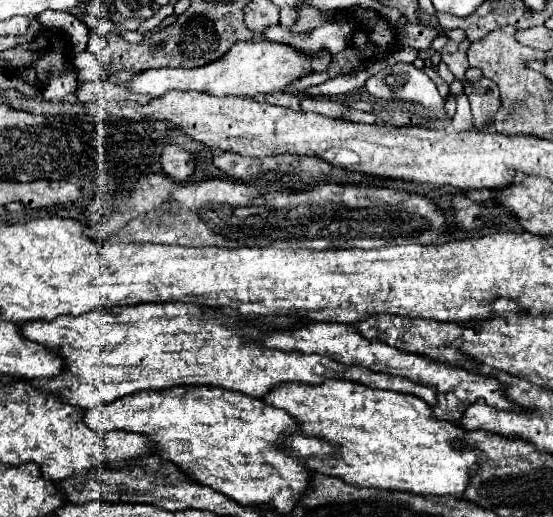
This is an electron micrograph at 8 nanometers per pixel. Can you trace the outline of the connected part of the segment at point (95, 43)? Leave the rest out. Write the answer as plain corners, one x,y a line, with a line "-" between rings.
89,30
89,44
87,44
87,50
93,52
93,54
97,54
97,52
99,52
101,48
105,48
105,46
107,46
107,38
95,34
95,30

